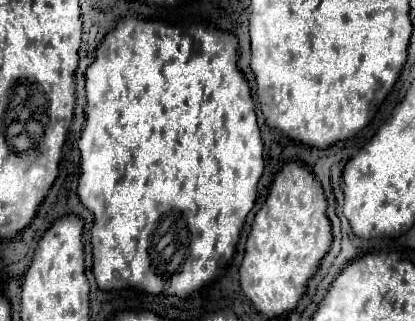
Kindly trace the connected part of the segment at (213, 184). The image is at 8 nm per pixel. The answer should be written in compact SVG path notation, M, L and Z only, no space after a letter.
M126 16L126 18L120 18L118 24L106 34L106 38L102 40L102 44L96 48L96 60L90 64L90 68L86 70L86 124L82 128L82 136L80 136L80 154L82 154L82 160L80 160L80 170L82 170L82 176L80 176L80 184L78 184L78 194L84 202L86 208L90 208L94 212L94 226L92 226L92 250L94 250L94 276L96 276L96 282L102 290L120 290L120 288L126 288L126 286L136 286L148 294L172 294L172 296L180 296L180 298L186 298L190 296L194 290L202 288L202 284L206 284L208 280L216 278L220 274L220 270L230 262L230 258L234 256L234 250L236 250L236 242L240 238L240 230L242 230L242 224L248 216L248 212L254 208L254 200L256 200L256 186L258 186L258 180L264 172L264 158L262 158L262 138L260 138L260 128L256 124L256 112L254 112L254 104L252 104L252 98L250 98L250 86L248 82L244 80L240 68L238 68L238 38L230 32L224 32L224 30L218 30L218 28L210 28L210 26L202 26L202 24L190 24L186 28L180 28L180 26L170 26L166 22L160 22L160 20L142 20L142 18L134 18L134 16Z

